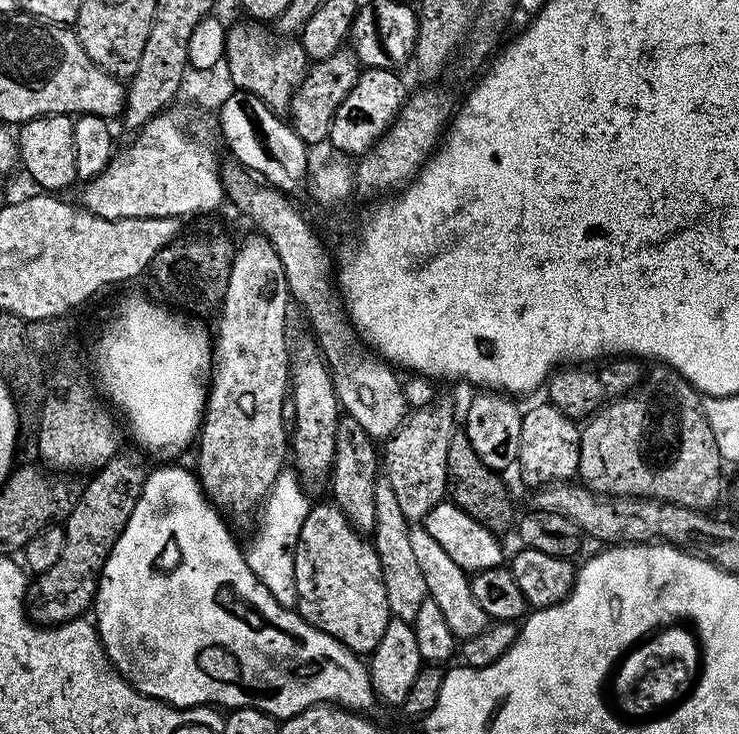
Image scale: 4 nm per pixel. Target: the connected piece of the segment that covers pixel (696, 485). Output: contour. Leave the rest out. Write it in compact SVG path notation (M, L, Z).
M656 366L652 373L644 381L637 383L632 391L619 400L605 404L595 416L591 417L580 430L580 470L579 483L592 492L611 494L614 496L649 496L651 500L665 500L671 504L685 504L687 508L697 510L712 510L720 500L720 466L722 459L719 454L718 444L714 440L714 433L710 423L704 417L701 393L693 388L691 382L679 376L674 369L667 366Z

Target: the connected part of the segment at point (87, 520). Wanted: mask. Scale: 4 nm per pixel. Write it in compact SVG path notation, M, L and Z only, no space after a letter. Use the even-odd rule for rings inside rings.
M117 454L109 458L100 468L95 469L92 481L86 483L80 489L80 497L70 510L68 519L63 521L62 527L65 534L65 546L58 562L51 566L50 570L37 575L28 585L26 597L26 611L35 623L41 626L55 626L65 624L68 620L79 620L84 612L93 607L96 598L96 584L100 580L100 571L104 569L104 563L108 561L110 550L114 542L122 534L130 514L134 514L134 502L138 502L138 494L144 485L146 468L136 460L131 460L125 454Z

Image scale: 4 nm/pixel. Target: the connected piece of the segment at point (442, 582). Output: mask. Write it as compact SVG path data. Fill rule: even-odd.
M416 524L410 528L410 546L425 577L428 595L434 602L438 602L452 633L457 638L467 638L483 632L490 623L490 617L482 610L482 606L478 606L478 602L474 602L469 573L458 567L454 558L450 558L450 554L446 554L446 550L434 542L423 525Z

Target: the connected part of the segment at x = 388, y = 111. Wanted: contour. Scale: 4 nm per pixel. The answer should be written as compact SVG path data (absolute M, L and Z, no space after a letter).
M364 68L350 94L342 98L330 122L327 140L352 158L359 158L368 152L396 121L404 105L406 91L403 82L396 76L399 75L391 68Z

